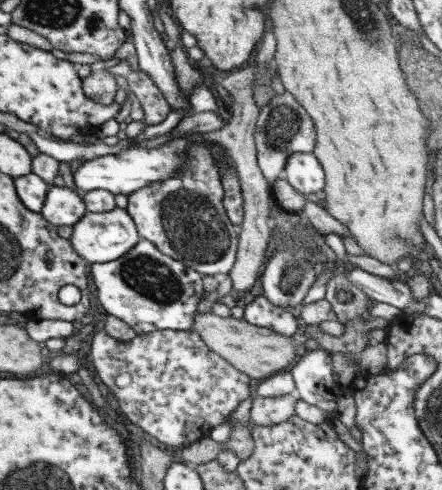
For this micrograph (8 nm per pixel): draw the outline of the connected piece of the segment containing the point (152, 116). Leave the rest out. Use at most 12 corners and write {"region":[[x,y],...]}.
{"region":[[129,63],[107,67],[125,78],[146,125],[165,120],[170,106],[156,84]]}

